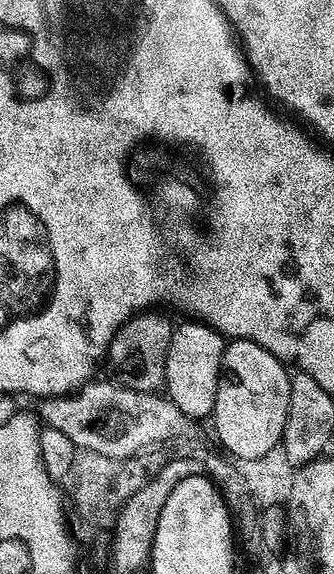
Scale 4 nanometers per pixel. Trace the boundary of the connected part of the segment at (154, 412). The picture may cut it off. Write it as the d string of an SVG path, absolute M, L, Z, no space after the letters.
M91 380L73 394L43 397L36 409L39 423L45 428L56 428L56 432L64 432L79 451L91 450L115 460L130 458L157 442L166 444L187 433L188 420L169 398L158 392L145 394L129 390L117 381L109 381Z

